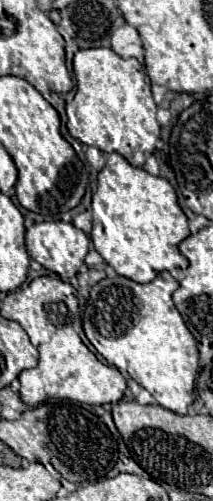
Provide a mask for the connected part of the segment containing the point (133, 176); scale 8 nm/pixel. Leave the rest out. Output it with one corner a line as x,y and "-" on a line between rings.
110,154
104,170
98,174
98,188
92,198
91,241
96,252
120,274
134,282
152,282
156,274
172,268
188,268
188,260
180,254
178,244
190,234
188,218
178,206
178,198
170,182
162,176
152,176
144,168
128,164
120,154

